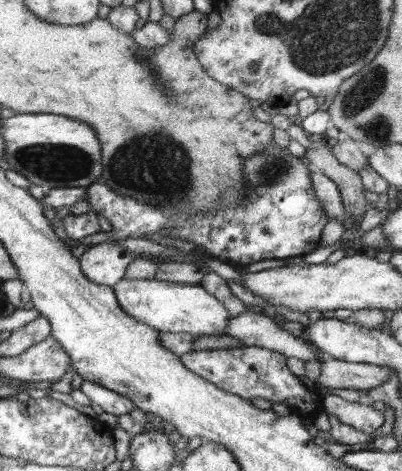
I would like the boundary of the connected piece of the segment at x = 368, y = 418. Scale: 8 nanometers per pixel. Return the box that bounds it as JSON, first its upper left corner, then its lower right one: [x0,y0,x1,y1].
[322,393,385,434]

